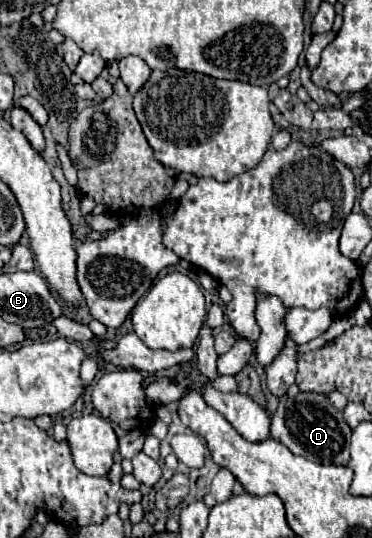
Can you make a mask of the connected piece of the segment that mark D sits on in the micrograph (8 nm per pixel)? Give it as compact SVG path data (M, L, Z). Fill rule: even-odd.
M299 392L295 398L281 396L279 408L271 418L271 438L285 444L293 454L305 456L307 460L319 464L341 464L349 462L351 446L351 428L343 418L343 412L337 410L327 394L319 392Z

